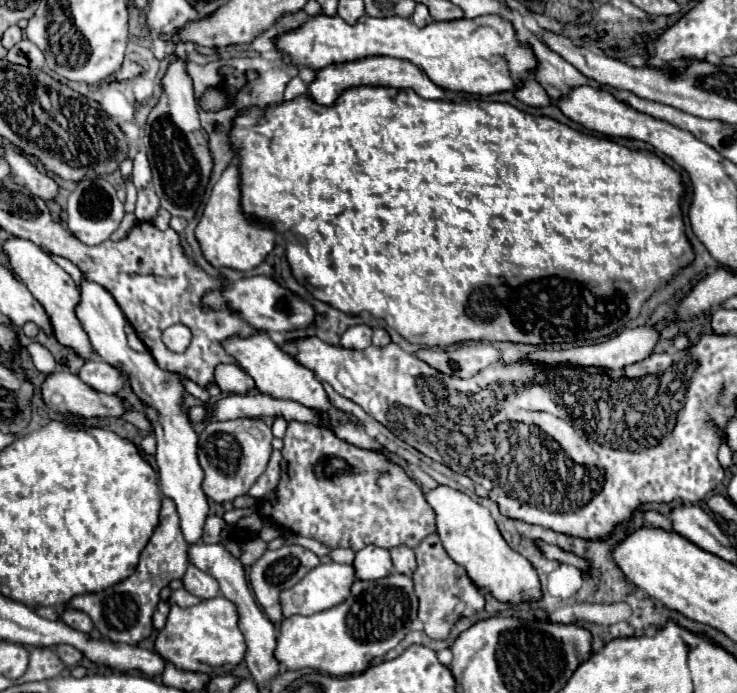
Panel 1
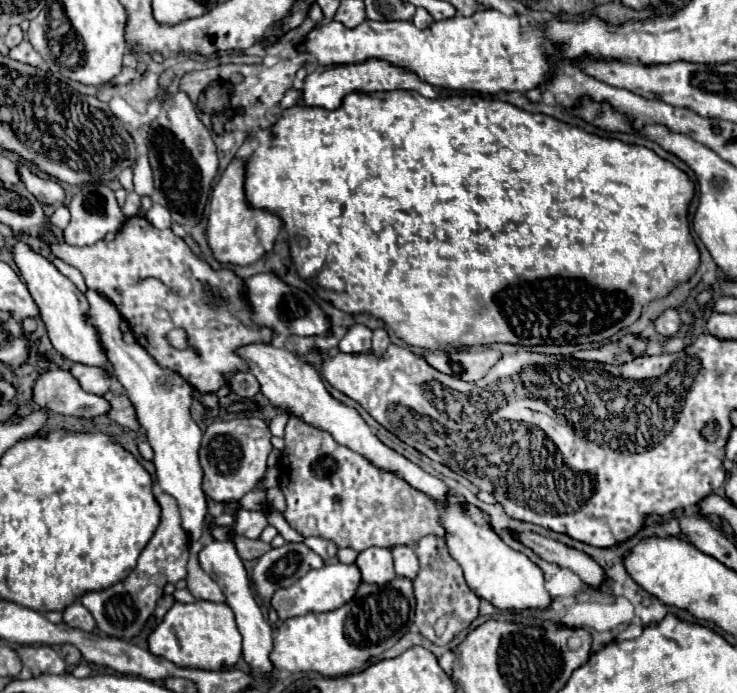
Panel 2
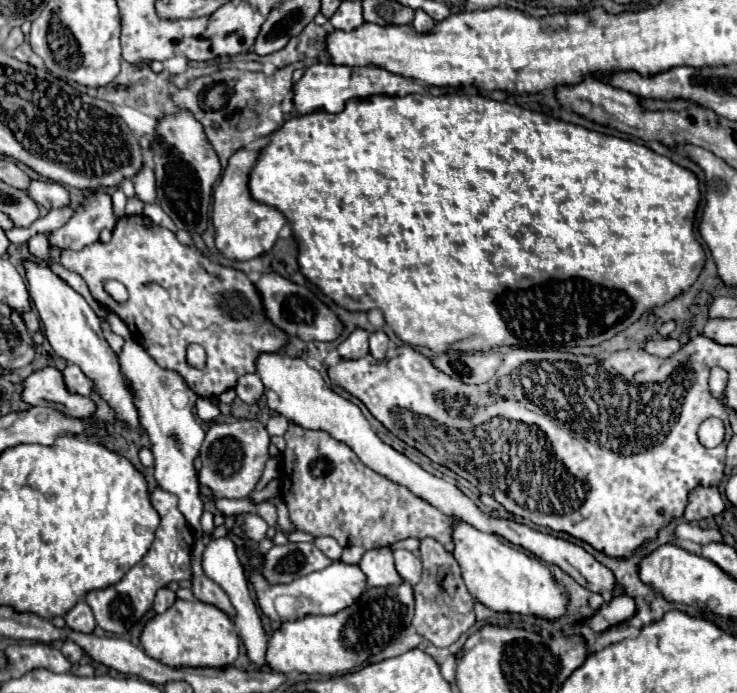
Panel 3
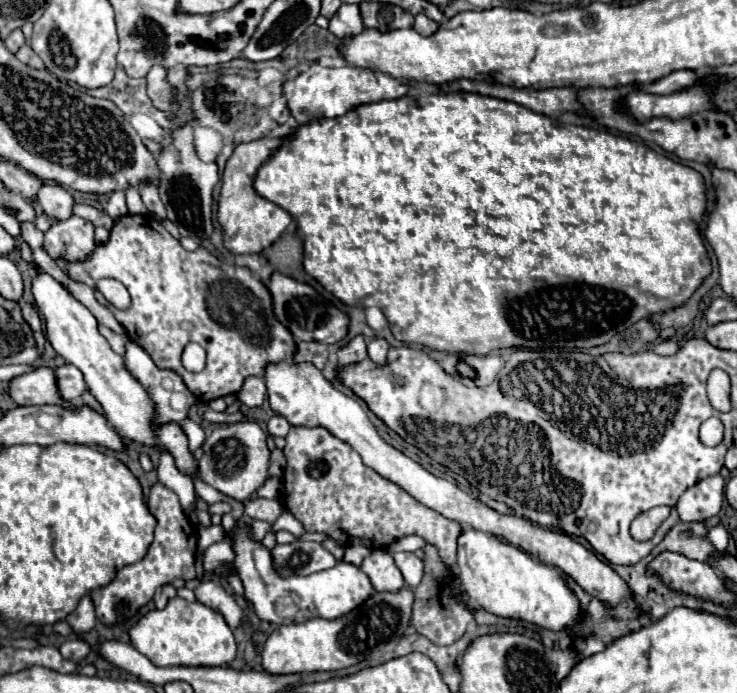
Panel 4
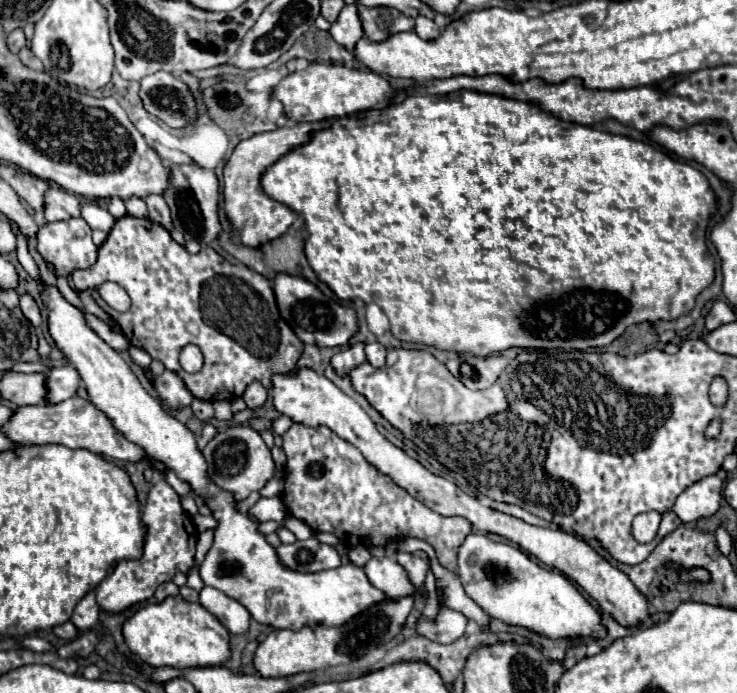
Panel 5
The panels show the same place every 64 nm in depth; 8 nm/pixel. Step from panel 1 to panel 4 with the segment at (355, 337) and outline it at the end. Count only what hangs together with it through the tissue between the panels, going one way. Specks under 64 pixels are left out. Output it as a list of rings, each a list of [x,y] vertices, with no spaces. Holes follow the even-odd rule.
[[[356,336],[354,340],[350,340],[344,348],[338,350],[338,366],[348,366],[348,364],[356,364],[362,362],[368,352],[366,352],[366,342],[362,336]]]

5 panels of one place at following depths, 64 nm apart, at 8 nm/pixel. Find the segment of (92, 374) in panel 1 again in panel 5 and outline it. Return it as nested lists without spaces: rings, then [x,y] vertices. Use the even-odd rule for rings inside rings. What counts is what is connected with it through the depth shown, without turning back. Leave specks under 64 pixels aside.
[[[70,364],[50,370],[48,376],[46,376],[44,402],[46,404],[58,404],[62,400],[68,400],[68,398],[76,396],[78,380],[80,380],[80,376],[78,376],[76,368],[72,368]]]

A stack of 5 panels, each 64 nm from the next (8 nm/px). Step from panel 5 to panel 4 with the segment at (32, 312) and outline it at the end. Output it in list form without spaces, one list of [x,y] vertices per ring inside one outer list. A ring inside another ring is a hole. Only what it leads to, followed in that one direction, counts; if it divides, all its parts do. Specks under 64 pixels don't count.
[[[20,300],[20,308],[22,308],[22,314],[24,314],[24,320],[30,324],[32,330],[40,330],[40,316],[36,312],[36,308],[24,300]]]

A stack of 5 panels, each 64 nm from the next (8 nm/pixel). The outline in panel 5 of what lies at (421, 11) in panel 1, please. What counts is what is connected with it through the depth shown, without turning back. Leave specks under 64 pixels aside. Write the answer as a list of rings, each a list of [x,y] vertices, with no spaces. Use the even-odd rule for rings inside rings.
[[[418,16],[416,18],[416,34],[422,38],[422,40],[434,40],[436,36],[440,36],[440,28],[436,26],[434,20],[430,18],[424,18],[424,16]]]

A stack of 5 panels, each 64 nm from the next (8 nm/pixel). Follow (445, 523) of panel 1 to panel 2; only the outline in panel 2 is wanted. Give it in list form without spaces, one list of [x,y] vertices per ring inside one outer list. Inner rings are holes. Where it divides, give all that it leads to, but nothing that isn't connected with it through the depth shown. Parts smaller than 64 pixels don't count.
[[[450,496],[448,498],[448,506],[442,510],[442,526],[446,528],[446,544],[448,550],[452,554],[452,558],[462,566],[464,570],[464,578],[466,584],[470,586],[470,590],[482,598],[488,600],[492,606],[500,608],[500,610],[546,610],[552,606],[552,596],[548,594],[548,590],[544,588],[544,572],[522,552],[512,550],[510,546],[506,546],[500,536],[490,528],[488,522],[480,522],[476,520],[472,514],[484,514],[480,508],[468,504],[462,496]]]

